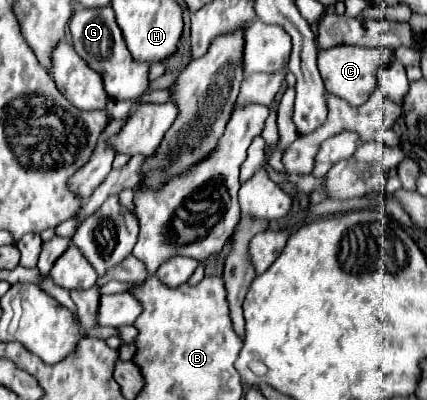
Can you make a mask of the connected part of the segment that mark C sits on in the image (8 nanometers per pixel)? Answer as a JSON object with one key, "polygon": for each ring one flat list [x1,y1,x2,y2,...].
{"polygon":[[335,46,319,52,317,66,325,82,327,92,343,98,351,106,359,106,373,92,377,82,377,68,391,62,391,52,387,48,357,48,357,46]]}

